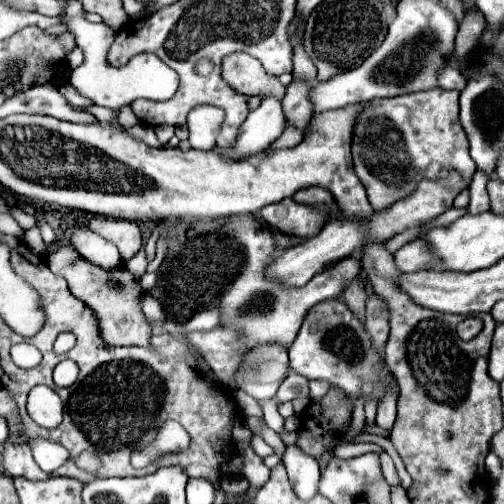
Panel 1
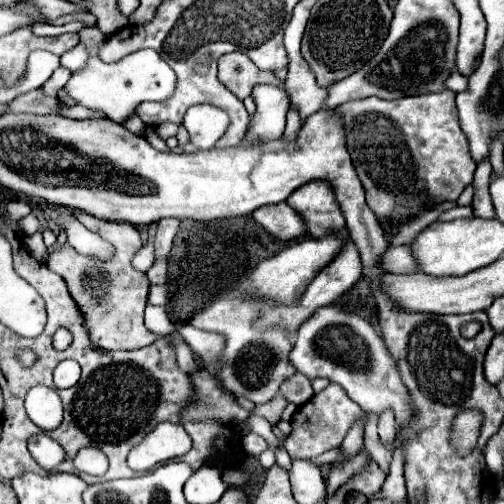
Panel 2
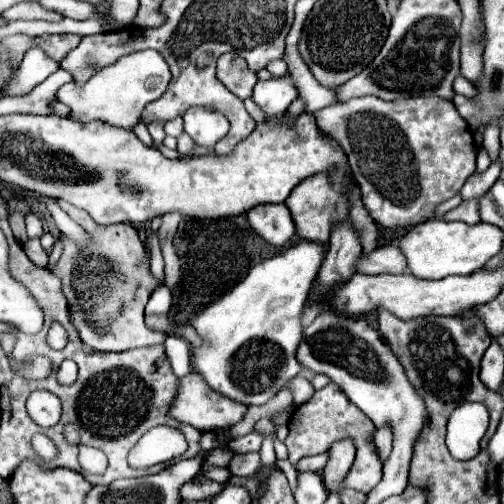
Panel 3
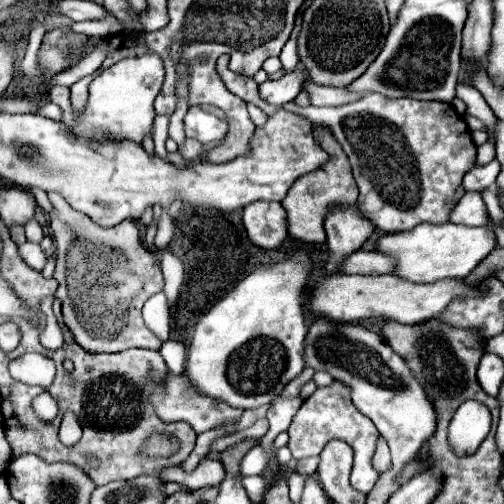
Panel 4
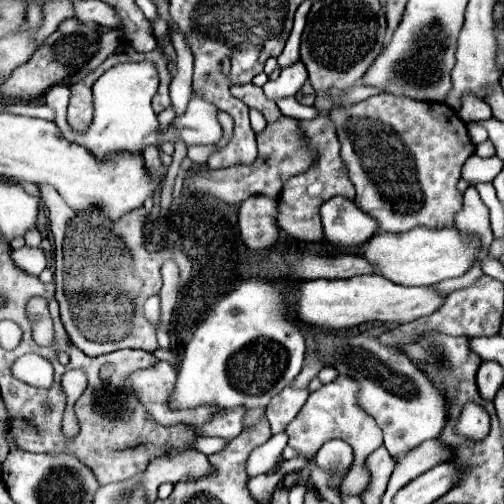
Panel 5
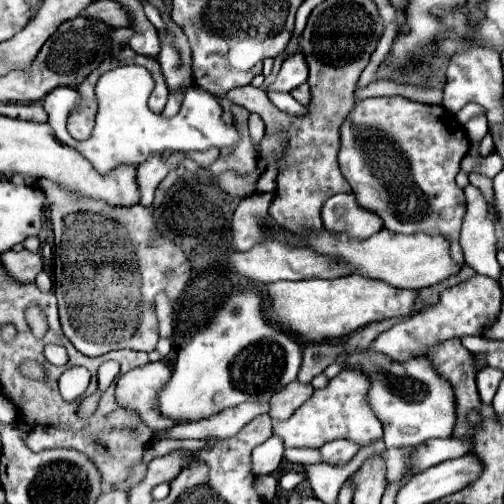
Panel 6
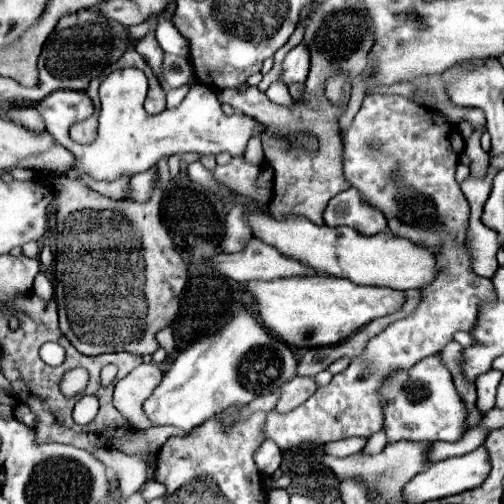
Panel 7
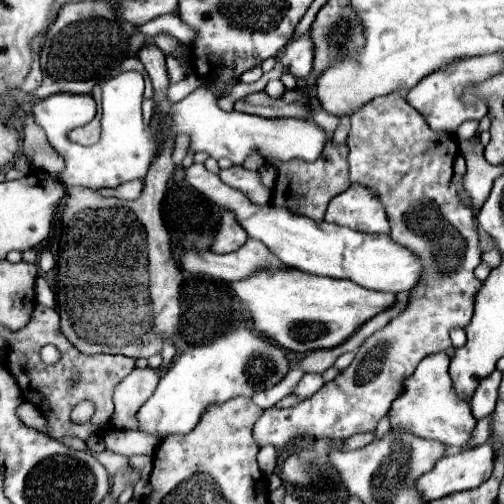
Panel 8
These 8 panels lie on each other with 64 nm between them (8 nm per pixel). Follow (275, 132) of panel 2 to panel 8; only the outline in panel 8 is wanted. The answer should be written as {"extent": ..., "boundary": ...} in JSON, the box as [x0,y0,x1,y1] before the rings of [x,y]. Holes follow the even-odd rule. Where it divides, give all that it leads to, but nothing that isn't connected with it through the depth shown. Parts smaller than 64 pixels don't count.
{"extent":[278,34,314,78],"boundary":[[[308,34],[296,36],[292,42],[288,42],[284,52],[278,56],[278,60],[282,62],[284,68],[288,68],[288,72],[294,78],[306,78],[310,74],[312,62],[314,62],[312,38]]]}

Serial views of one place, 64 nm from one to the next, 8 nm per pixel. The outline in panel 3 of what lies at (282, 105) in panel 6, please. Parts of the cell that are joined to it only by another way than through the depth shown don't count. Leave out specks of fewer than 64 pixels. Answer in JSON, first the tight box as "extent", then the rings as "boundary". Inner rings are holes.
{"extent":[312,96,476,230],"boundary":[[[378,96],[352,98],[348,102],[338,102],[320,112],[312,112],[316,124],[322,132],[330,134],[346,152],[352,176],[362,192],[362,204],[372,216],[372,220],[388,230],[410,228],[420,222],[436,218],[434,212],[438,204],[450,200],[460,192],[466,178],[476,170],[476,144],[466,120],[456,112],[452,100],[442,100],[438,96],[418,96],[400,100],[380,100]],[[352,116],[352,148],[350,148],[350,124]]]}

